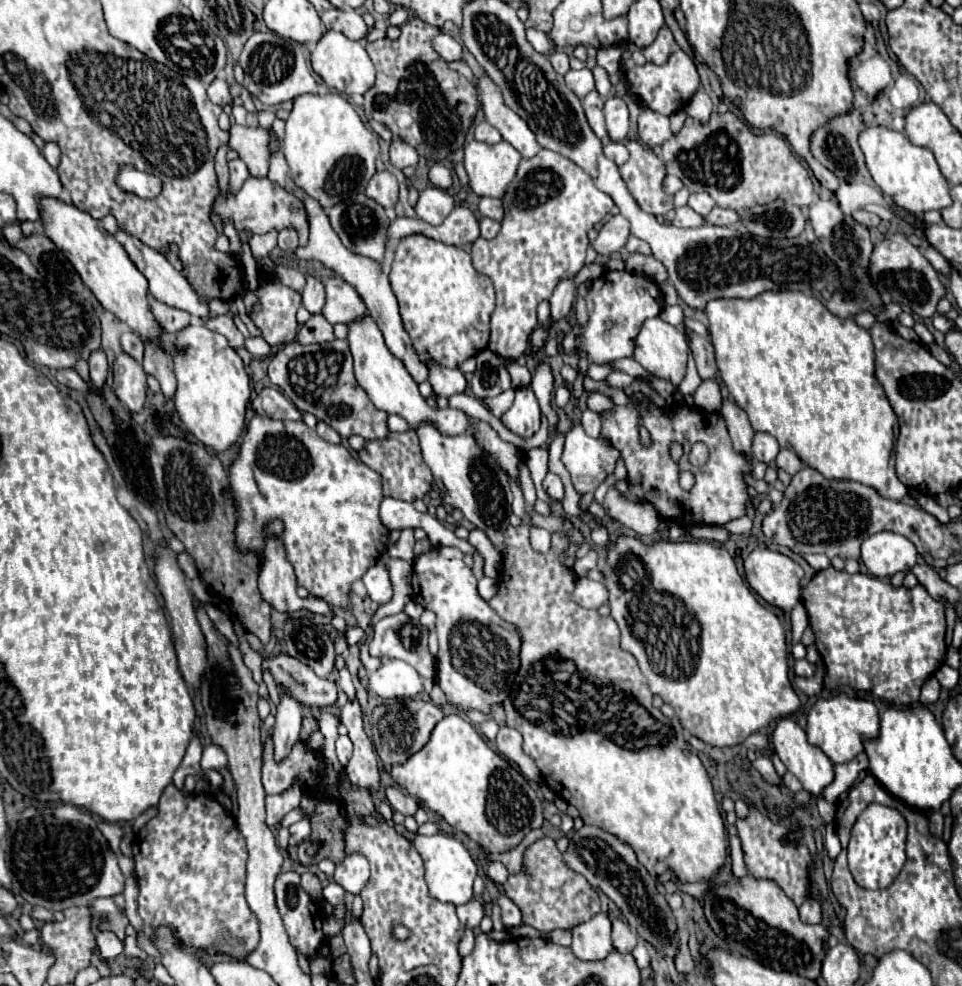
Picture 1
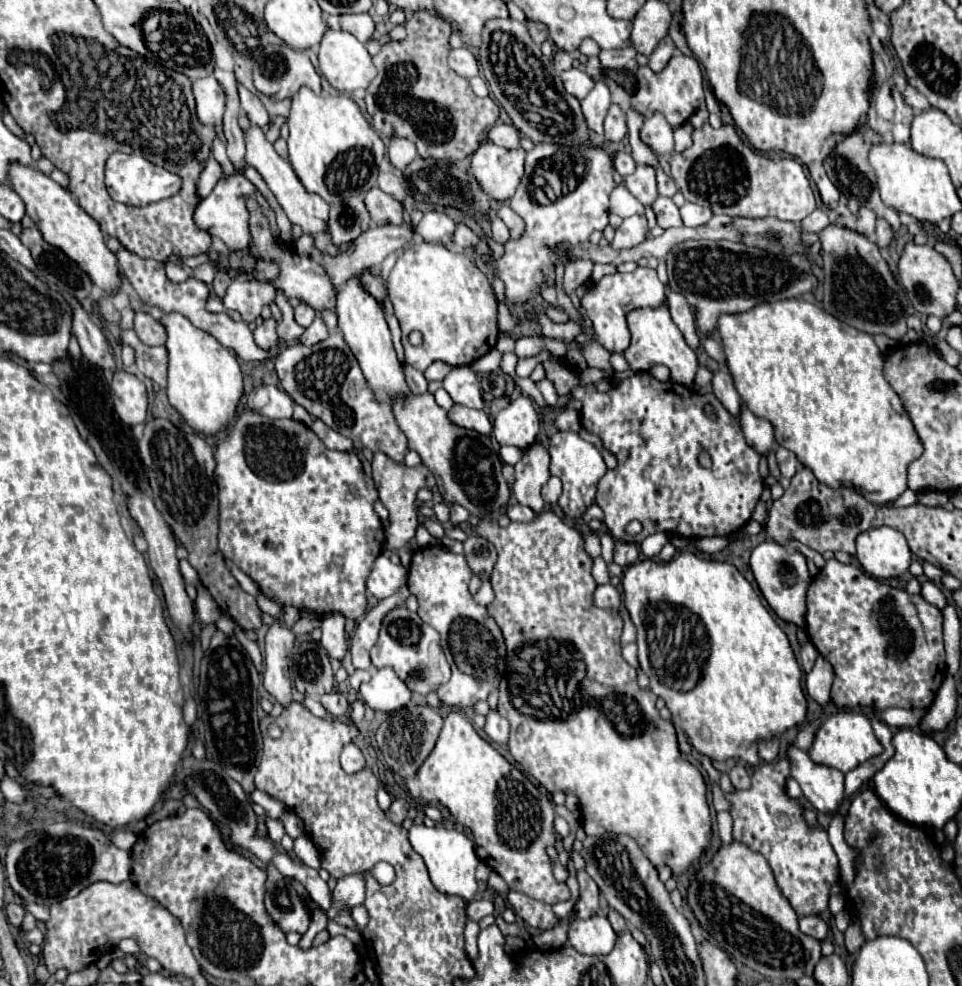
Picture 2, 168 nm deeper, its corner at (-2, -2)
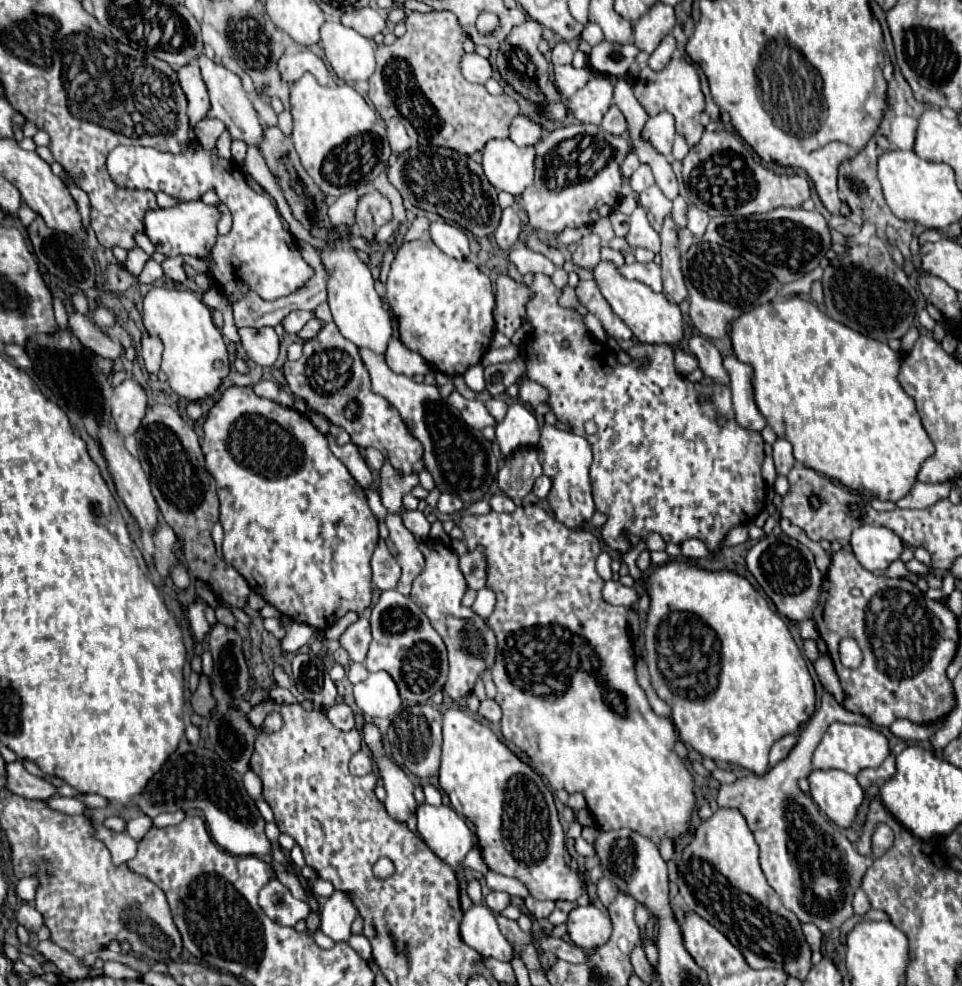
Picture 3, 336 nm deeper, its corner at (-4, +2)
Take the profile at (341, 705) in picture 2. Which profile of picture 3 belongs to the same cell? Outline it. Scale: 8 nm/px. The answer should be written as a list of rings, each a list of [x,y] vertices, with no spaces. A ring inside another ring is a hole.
[[[341,702],[341,704],[333,704],[329,706],[329,710],[325,710],[327,718],[341,730],[351,730],[355,726],[355,718],[353,718],[353,710]]]

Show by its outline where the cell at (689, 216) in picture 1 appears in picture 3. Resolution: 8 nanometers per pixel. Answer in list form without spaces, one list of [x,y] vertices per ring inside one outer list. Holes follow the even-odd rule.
[[[657,186],[647,188],[645,192],[639,194],[639,204],[651,212],[651,216],[655,218],[655,222],[663,222],[667,216],[671,216],[673,210],[673,202],[669,198],[665,198],[661,194],[661,190]]]

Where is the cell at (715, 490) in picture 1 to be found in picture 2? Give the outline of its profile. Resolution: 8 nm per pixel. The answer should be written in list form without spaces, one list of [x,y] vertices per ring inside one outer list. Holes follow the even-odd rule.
[[[551,356],[543,362],[547,380],[553,382],[559,396],[567,394],[571,400],[581,400],[583,408],[579,410],[581,424],[587,432],[595,432],[601,438],[603,446],[617,458],[617,468],[607,470],[597,484],[595,502],[605,512],[605,526],[611,536],[621,542],[639,544],[655,532],[677,534],[683,538],[705,538],[717,534],[733,534],[741,530],[753,514],[755,504],[763,492],[763,478],[759,476],[759,458],[761,454],[743,442],[739,434],[739,424],[733,414],[729,414],[715,394],[699,394],[693,388],[687,388],[677,382],[659,382],[651,372],[637,372],[631,378],[615,384],[607,392],[599,392],[593,384],[579,386],[579,376],[573,372],[575,366],[567,364],[563,358]],[[711,402],[717,416],[709,418],[703,412],[703,404]],[[707,452],[711,456],[711,466],[699,466],[699,454]],[[639,518],[643,530],[637,536],[625,534],[627,522]]]

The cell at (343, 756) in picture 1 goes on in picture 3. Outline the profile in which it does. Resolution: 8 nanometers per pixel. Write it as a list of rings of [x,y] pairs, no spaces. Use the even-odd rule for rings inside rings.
[[[359,750],[357,754],[353,754],[353,758],[349,760],[349,770],[351,774],[355,776],[363,776],[363,774],[369,774],[371,772],[371,756],[363,750]]]

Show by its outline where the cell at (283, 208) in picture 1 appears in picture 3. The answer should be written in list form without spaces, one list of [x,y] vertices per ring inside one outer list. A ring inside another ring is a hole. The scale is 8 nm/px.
[[[201,200],[183,202],[175,208],[167,210],[153,210],[145,214],[145,234],[155,244],[157,252],[163,252],[165,256],[207,256],[213,248],[213,242],[217,240],[217,222],[221,218],[221,212],[213,204],[205,204]]]

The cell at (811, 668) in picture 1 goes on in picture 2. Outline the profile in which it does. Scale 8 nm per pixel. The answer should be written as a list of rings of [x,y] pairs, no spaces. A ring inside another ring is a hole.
[[[807,640],[807,642],[803,644],[803,648],[801,648],[801,662],[803,662],[803,670],[805,670],[805,672],[809,672],[809,670],[813,668],[817,656],[819,656],[817,648]]]

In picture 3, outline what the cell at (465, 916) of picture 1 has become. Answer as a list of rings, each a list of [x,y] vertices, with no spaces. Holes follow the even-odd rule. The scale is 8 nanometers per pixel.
[[[491,892],[487,898],[485,898],[485,904],[493,910],[493,912],[501,912],[507,904],[509,904],[509,894],[505,892]]]

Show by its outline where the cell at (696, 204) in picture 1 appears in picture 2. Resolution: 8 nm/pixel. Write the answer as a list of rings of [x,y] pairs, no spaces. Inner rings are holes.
[[[685,202],[681,208],[681,220],[685,226],[703,226],[711,218],[711,210],[707,206]]]

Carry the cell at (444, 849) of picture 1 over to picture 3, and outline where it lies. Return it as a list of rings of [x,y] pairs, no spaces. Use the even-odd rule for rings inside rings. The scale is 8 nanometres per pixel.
[[[421,804],[417,808],[417,832],[423,842],[439,856],[457,876],[465,876],[461,862],[473,846],[473,834],[463,818],[449,806]]]

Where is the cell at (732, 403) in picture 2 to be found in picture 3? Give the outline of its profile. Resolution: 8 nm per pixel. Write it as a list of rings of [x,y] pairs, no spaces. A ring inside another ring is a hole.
[[[701,336],[691,338],[689,348],[697,356],[699,368],[703,370],[705,376],[713,378],[715,384],[729,384],[729,374],[723,366],[723,356],[707,338],[701,338]]]

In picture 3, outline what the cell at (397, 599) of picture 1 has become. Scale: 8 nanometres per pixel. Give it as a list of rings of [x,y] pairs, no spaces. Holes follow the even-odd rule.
[[[359,616],[355,624],[351,624],[343,634],[341,634],[341,646],[349,652],[353,662],[363,662],[367,656],[367,648],[371,642],[369,634],[369,620],[365,616]]]

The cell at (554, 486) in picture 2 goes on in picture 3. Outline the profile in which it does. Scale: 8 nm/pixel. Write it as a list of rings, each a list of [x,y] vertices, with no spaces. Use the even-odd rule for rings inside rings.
[[[543,474],[543,476],[539,476],[539,478],[535,480],[535,488],[533,488],[533,492],[537,494],[537,498],[547,498],[547,494],[549,494],[551,486],[553,486],[551,478]]]

